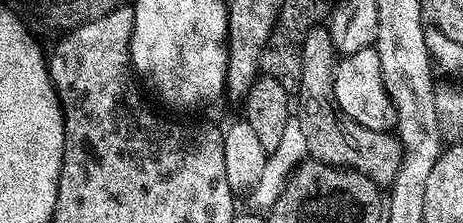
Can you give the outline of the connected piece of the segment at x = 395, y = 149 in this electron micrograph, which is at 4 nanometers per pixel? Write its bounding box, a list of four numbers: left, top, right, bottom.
[297,24,403,188]

